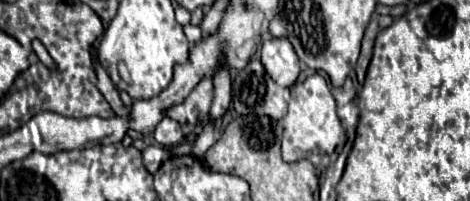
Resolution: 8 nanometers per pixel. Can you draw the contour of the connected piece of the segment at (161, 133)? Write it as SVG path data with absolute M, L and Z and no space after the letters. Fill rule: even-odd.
M164 117L164 119L158 123L158 127L156 127L156 131L154 131L154 137L156 137L156 141L158 141L160 145L164 145L164 147L174 147L174 145L178 145L178 141L184 139L182 129L180 129L180 123L176 123L176 121L170 119L170 117Z

